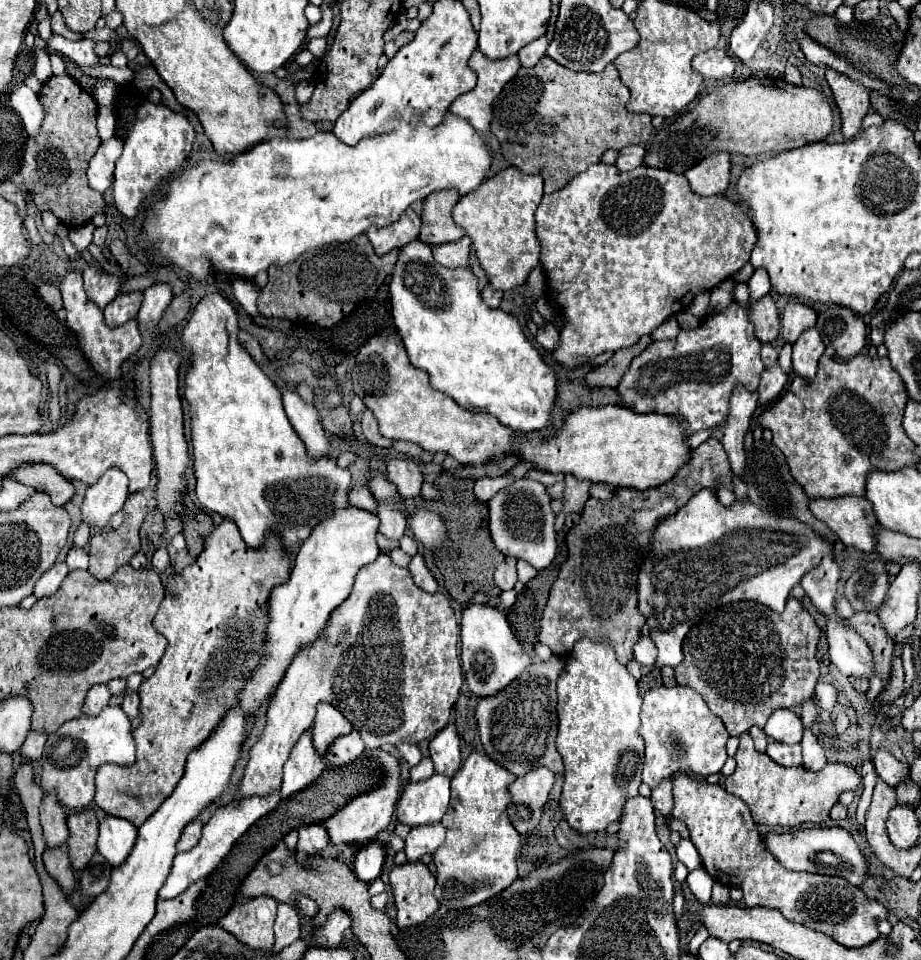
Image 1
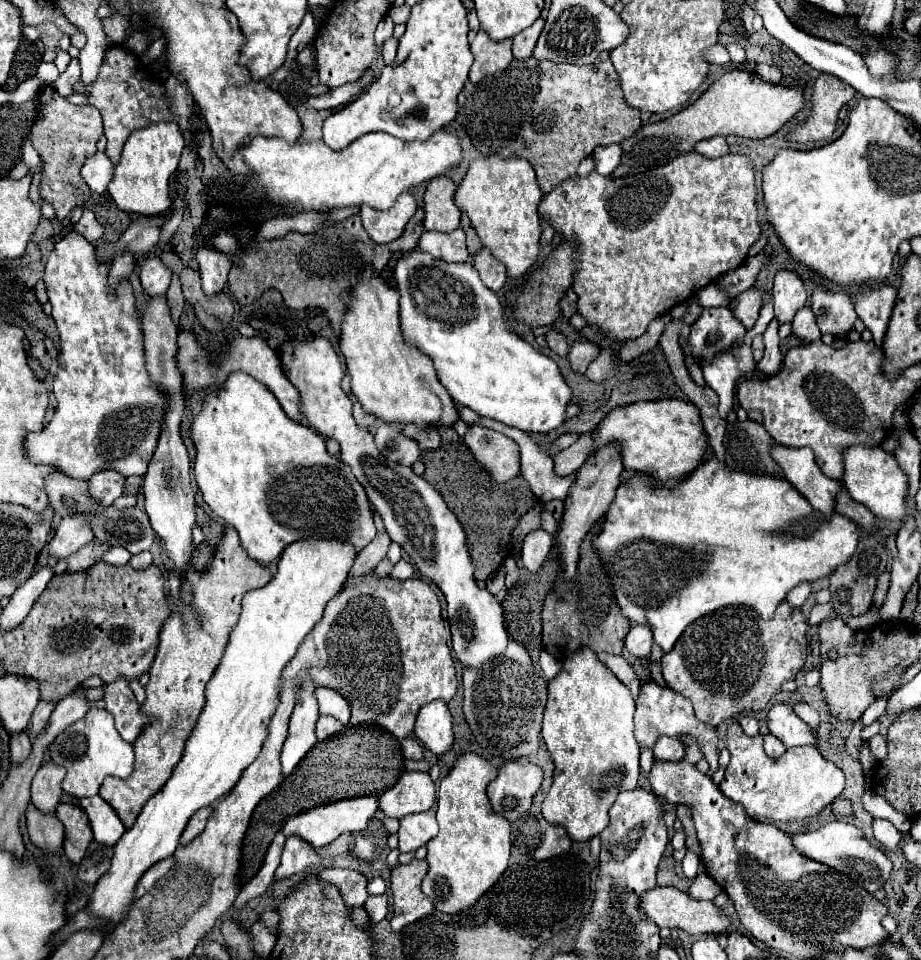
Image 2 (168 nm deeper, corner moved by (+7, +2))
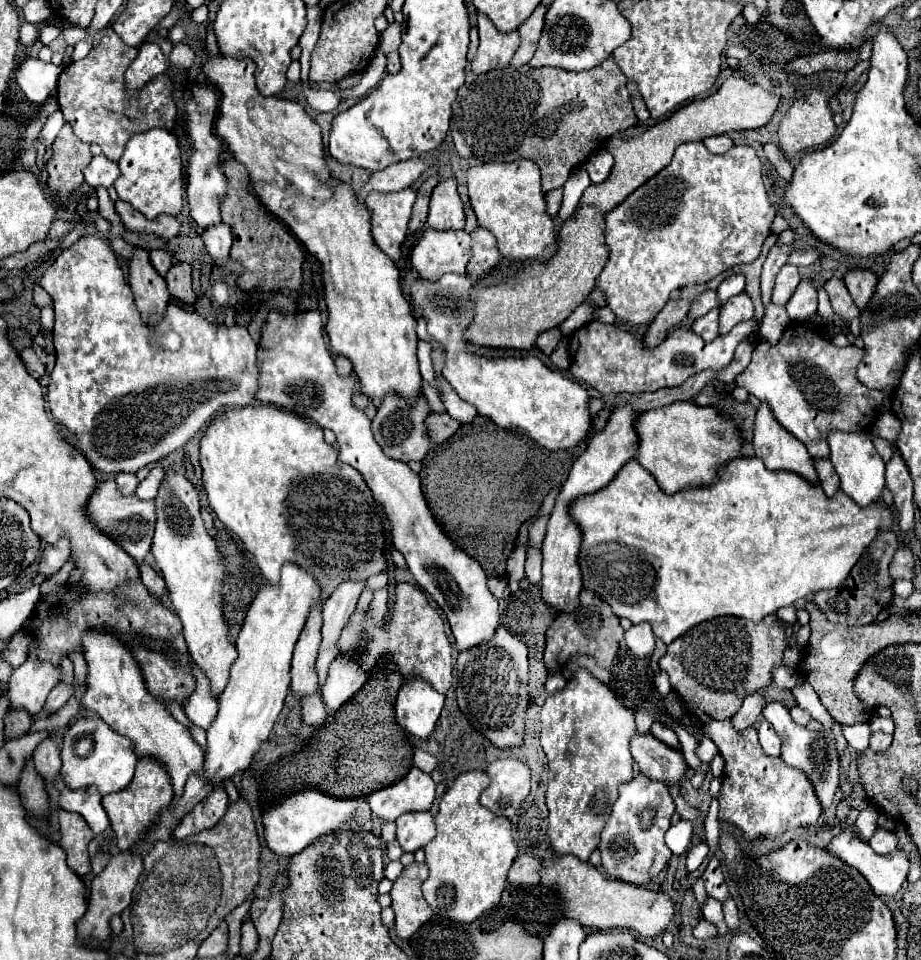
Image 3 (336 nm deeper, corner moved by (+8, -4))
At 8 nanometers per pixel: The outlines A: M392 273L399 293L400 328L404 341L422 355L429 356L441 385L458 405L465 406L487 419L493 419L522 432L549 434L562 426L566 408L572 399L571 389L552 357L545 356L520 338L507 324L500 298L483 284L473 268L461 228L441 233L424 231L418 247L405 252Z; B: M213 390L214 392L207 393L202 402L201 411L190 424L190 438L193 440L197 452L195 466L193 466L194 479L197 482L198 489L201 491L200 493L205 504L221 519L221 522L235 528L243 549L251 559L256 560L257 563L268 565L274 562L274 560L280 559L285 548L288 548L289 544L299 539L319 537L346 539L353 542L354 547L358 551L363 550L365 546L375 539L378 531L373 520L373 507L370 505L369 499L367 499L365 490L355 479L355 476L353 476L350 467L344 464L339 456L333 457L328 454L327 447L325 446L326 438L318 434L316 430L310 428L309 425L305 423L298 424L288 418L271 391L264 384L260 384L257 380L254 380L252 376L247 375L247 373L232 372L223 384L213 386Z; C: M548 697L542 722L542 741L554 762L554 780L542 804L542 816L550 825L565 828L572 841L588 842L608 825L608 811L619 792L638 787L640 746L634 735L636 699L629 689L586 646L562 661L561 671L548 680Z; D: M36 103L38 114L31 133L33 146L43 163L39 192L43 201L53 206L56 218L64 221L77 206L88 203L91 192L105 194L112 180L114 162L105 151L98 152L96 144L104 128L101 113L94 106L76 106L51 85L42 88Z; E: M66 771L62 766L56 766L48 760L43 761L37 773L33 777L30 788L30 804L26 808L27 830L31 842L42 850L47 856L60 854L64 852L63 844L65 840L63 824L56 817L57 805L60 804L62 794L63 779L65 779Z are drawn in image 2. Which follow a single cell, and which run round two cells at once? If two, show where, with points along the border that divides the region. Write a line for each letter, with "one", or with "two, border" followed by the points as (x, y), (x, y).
A: two, border (418, 247), (437, 259), (443, 259), (448, 262), (470, 262)
B: one
C: one
D: two, border (97, 152), (95, 151), (82, 164), (79, 171), (82, 179), (92, 191)
E: two, border (30, 804), (39, 811), (55, 814)

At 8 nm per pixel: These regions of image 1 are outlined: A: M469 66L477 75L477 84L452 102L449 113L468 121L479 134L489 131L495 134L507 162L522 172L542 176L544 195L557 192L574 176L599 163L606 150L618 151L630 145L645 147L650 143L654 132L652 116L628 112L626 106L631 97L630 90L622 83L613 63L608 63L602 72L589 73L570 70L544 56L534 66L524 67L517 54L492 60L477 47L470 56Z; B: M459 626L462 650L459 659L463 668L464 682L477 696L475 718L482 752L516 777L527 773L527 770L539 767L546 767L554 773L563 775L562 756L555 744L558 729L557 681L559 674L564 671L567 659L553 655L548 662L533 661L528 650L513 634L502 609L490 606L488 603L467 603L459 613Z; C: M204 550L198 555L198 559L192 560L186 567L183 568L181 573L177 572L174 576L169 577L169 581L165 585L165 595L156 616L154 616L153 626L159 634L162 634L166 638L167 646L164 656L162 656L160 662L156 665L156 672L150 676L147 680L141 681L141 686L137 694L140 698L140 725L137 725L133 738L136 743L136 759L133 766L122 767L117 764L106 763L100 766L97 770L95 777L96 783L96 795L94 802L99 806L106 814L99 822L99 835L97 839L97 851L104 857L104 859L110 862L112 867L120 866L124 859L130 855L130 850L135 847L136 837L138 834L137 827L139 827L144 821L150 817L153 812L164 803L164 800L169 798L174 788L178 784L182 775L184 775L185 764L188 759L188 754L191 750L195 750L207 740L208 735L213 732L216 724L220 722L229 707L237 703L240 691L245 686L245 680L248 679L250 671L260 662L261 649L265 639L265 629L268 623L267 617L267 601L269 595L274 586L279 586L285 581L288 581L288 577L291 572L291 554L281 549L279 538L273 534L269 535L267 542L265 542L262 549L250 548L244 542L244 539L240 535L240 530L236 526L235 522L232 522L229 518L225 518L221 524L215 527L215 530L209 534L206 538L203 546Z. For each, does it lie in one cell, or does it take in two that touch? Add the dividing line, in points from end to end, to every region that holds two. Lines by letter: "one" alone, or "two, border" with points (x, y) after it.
A: two, border (521, 66), (503, 86), (491, 104), (490, 130)
B: two, border (533, 661), (500, 692), (492, 696), (477, 697)
C: two, border (106, 814), (110, 813), (123, 817), (136, 827)

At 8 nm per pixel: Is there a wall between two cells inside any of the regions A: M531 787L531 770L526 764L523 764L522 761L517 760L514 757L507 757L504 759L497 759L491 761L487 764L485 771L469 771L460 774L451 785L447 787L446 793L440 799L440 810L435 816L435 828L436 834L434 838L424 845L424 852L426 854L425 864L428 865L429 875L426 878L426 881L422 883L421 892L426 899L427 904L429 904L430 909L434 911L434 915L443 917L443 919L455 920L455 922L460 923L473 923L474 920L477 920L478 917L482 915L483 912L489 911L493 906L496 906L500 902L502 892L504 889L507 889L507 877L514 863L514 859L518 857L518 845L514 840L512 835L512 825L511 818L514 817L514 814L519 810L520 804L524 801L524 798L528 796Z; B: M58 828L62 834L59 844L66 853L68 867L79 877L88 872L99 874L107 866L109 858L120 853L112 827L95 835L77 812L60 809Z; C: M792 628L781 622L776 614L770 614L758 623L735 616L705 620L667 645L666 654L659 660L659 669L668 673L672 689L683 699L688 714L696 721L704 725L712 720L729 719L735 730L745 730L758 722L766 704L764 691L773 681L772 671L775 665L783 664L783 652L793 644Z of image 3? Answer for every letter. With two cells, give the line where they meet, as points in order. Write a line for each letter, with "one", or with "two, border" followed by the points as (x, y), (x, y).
A: two, border (485, 771), (488, 783), (480, 793), (479, 801), (495, 813), (505, 815), (510, 819)
B: two, border (94, 834), (86, 846), (91, 871)
C: two, border (763, 692), (748, 693), (740, 702), (739, 708), (728, 718)

